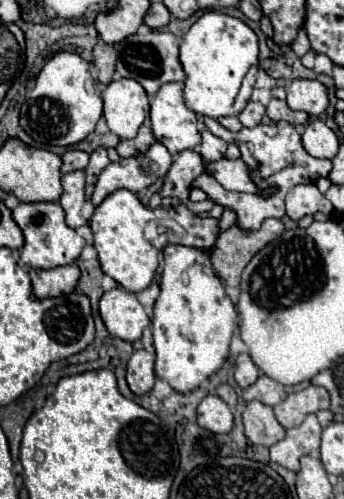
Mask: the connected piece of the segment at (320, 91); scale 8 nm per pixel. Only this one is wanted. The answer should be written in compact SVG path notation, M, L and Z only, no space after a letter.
M294 79L292 85L286 89L288 97L286 103L294 111L304 111L310 117L318 117L328 107L326 87L320 81L310 79Z

